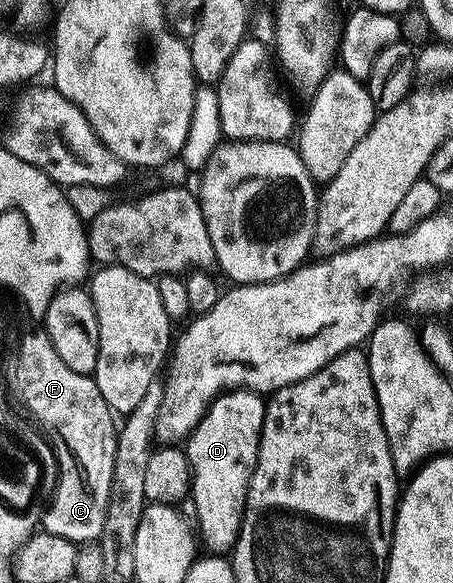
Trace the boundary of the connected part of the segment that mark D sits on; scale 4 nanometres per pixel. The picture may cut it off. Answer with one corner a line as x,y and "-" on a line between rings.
235,388
219,394
206,407
206,415
199,420
196,429
188,435
184,449
192,471
192,503
198,513
196,530
201,545
203,542
211,555
229,555
238,543
265,415
266,402
257,393

